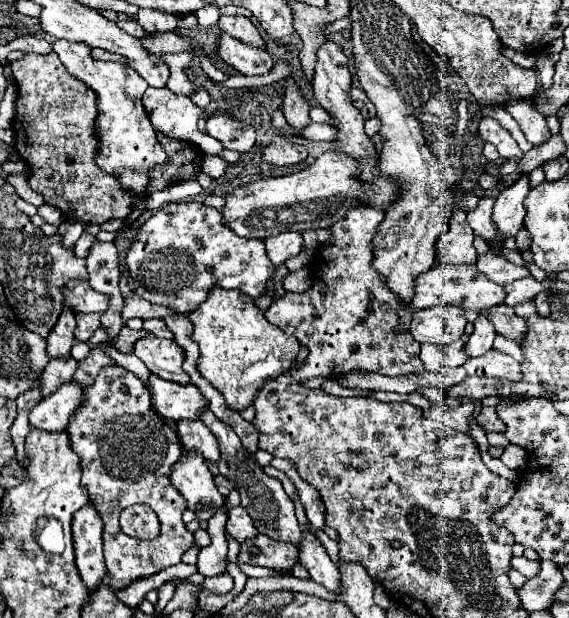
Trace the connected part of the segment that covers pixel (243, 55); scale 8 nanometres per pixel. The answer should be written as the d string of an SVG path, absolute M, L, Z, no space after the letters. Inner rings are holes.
M221 33L219 55L225 63L235 67L241 75L265 75L273 67L273 59L267 51L257 51L227 33Z

